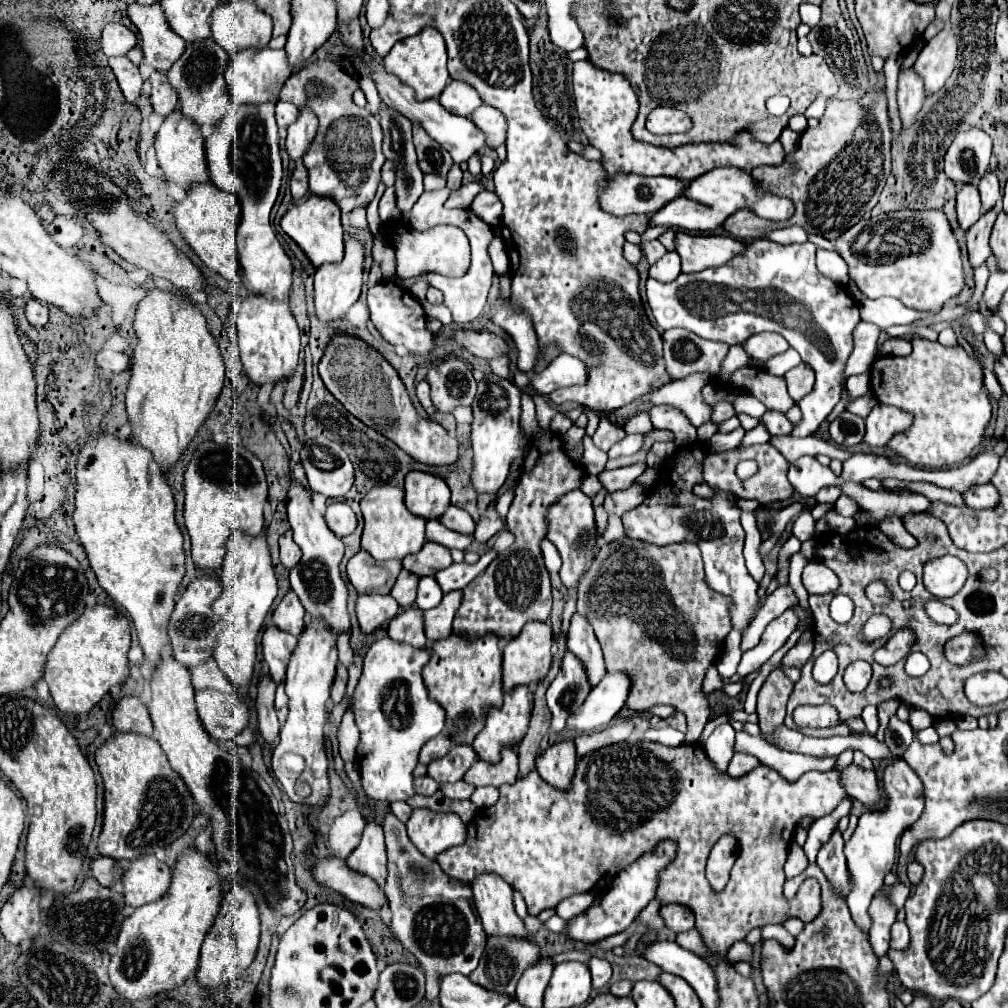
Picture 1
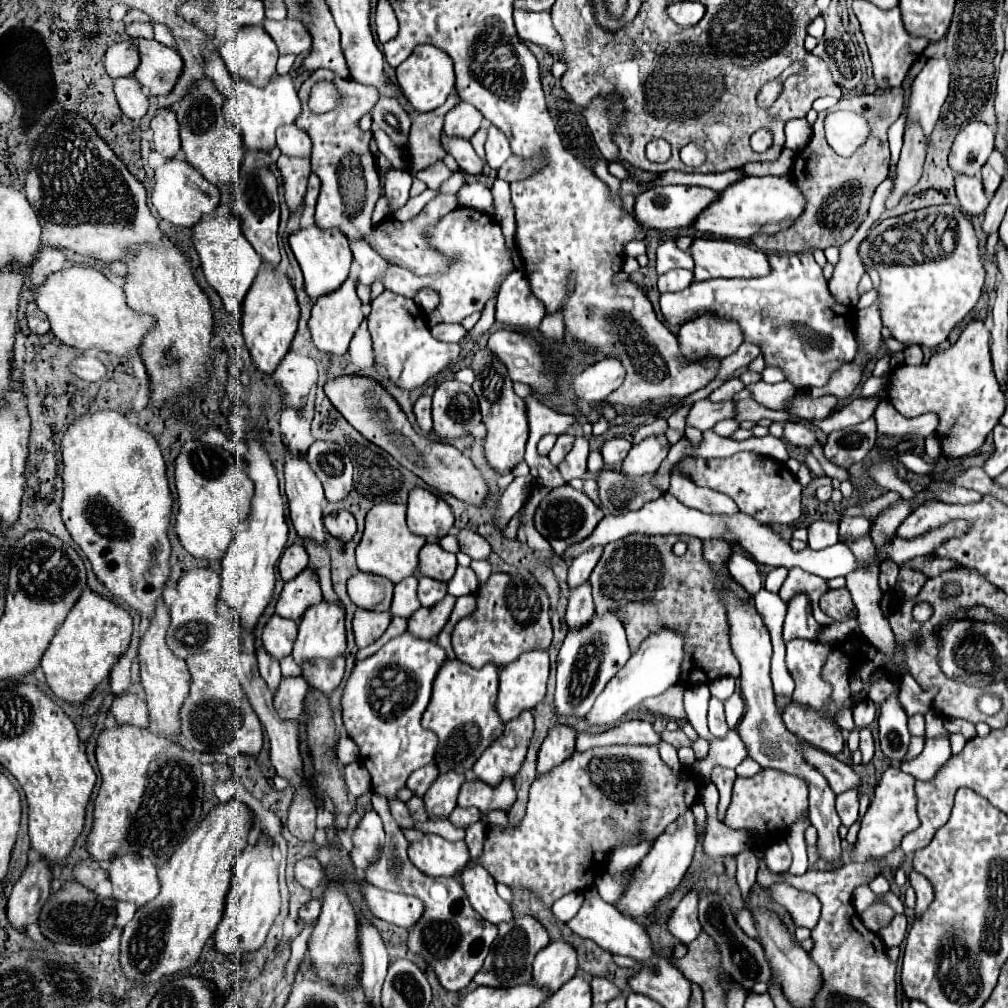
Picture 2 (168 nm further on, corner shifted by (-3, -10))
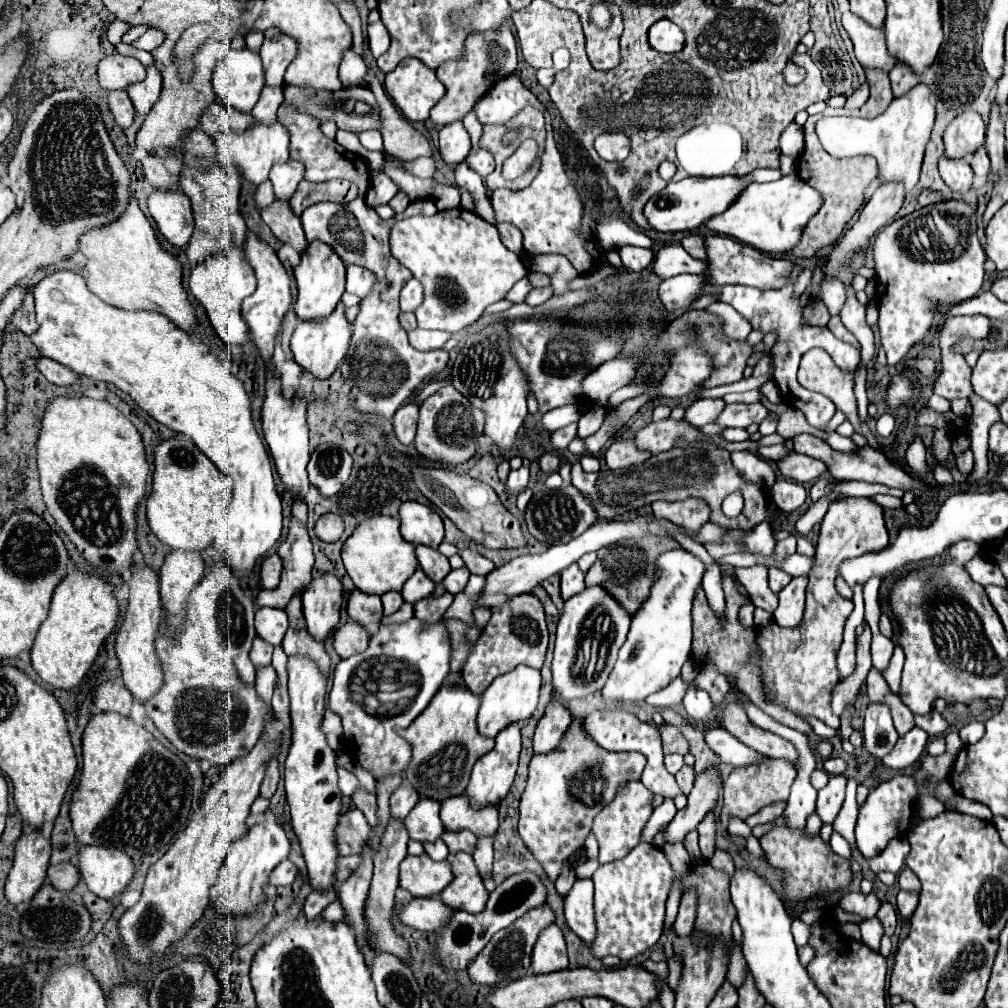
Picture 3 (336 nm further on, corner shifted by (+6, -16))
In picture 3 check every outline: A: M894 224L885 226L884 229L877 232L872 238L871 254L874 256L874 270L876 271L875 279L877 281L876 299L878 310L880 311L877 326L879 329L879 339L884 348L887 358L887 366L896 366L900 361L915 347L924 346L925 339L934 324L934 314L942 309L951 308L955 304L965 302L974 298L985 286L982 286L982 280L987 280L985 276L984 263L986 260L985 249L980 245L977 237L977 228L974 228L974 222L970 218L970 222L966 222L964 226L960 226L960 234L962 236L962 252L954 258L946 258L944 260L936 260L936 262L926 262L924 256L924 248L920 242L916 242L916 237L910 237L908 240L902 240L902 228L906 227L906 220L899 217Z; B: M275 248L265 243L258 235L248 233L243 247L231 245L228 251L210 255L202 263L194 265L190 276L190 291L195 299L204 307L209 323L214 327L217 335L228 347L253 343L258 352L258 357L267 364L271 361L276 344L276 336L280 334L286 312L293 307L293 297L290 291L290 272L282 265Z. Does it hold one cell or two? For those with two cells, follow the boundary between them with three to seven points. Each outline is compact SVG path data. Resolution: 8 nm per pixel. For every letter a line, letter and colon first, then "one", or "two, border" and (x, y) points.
A: one
B: two, border (243, 247), (256, 280), (254, 291), (240, 305), (240, 315), (247, 326), (250, 341)

